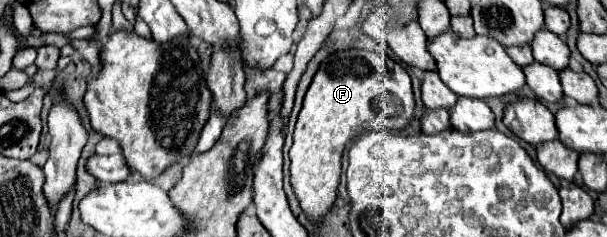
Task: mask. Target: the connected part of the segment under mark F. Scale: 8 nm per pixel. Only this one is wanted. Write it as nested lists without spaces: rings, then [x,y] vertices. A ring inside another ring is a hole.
[[[346,49],[326,57],[306,91],[290,149],[290,181],[306,215],[320,219],[332,207],[332,201],[336,201],[342,151],[356,135],[376,129],[400,131],[408,125],[412,113],[414,95],[410,75],[386,53]]]

